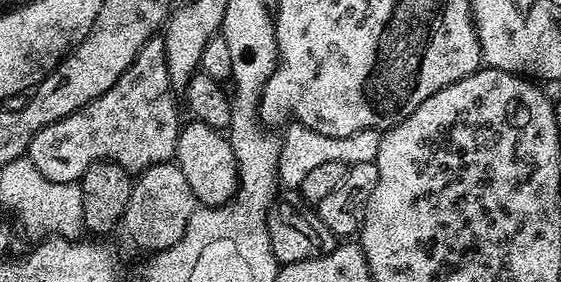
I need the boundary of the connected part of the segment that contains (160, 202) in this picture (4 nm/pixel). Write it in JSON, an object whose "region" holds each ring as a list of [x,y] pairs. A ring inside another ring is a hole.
{"region":[[[160,161],[143,169],[133,180],[130,191],[130,203],[126,203],[126,211],[122,218],[122,229],[132,236],[136,245],[147,251],[159,251],[174,247],[182,235],[186,235],[186,223],[190,223],[190,215],[198,207],[198,202],[190,183],[186,183],[186,175],[172,161]]]}

